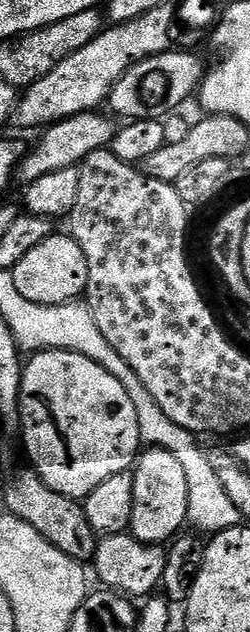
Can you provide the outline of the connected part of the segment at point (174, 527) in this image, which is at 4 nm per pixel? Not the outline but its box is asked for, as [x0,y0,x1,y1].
[128,447,189,545]

